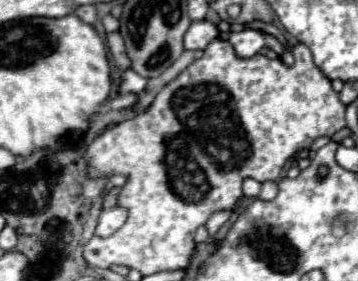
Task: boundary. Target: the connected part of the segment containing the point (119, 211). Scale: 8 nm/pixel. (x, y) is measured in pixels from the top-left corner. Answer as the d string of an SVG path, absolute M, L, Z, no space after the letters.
M112 206L108 210L102 210L98 226L96 226L96 234L98 236L110 236L112 232L116 232L128 218L128 210L124 206Z

